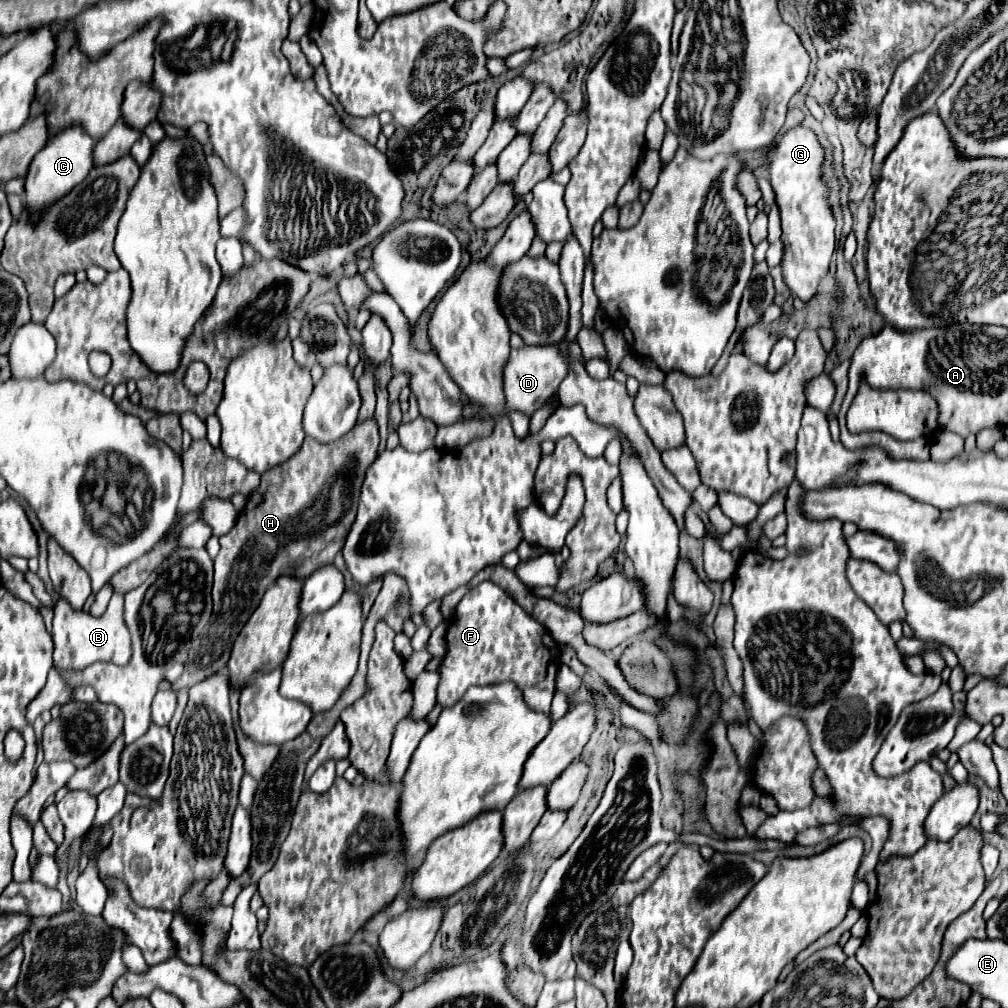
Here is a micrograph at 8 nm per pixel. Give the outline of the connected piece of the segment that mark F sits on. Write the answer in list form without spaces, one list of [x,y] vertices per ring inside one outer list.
[[[481,582],[477,588],[467,592],[467,596],[463,596],[449,620],[445,640],[447,652],[437,668],[441,678],[437,688],[437,704],[443,708],[453,706],[469,686],[515,682],[531,710],[549,712],[559,666],[557,642],[551,638],[547,628],[533,620],[497,584]]]

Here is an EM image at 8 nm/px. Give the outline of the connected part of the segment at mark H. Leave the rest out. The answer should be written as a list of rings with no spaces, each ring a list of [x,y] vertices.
[[[369,418],[335,444],[319,444],[305,438],[291,460],[263,472],[259,488],[251,492],[235,526],[219,538],[221,552],[215,558],[213,616],[195,640],[183,676],[173,682],[175,690],[193,686],[227,666],[235,636],[239,636],[243,624],[259,606],[263,592],[281,574],[303,582],[311,572],[333,562],[355,520],[359,488],[367,466],[377,456],[379,440],[377,420]]]

